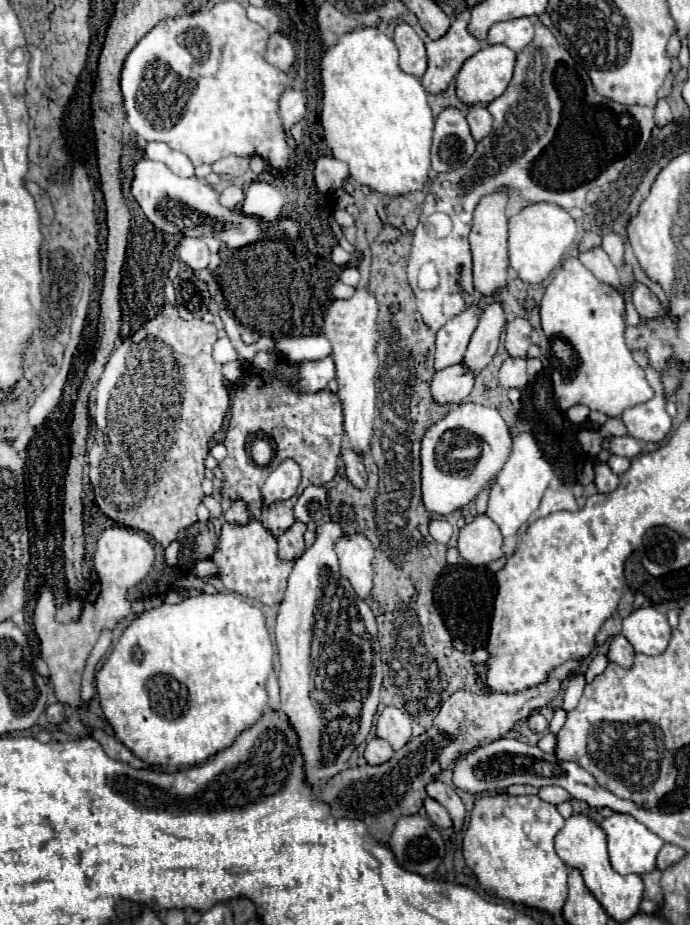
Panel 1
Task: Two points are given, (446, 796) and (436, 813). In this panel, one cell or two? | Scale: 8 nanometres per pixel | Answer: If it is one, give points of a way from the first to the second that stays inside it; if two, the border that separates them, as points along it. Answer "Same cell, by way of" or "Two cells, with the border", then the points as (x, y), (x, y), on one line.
Two cells, with the border (427, 797), (433, 798), (433, 800), (439, 802), (441, 806), (444, 806), (449, 811), (449, 816), (451, 816), (453, 821), (452, 828)

